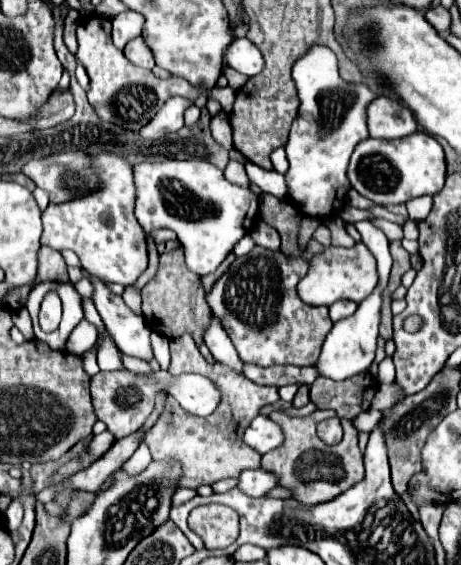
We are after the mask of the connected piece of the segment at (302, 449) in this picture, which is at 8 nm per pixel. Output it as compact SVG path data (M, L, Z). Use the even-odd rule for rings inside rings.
M315 410L309 416L303 418L291 418L281 412L271 412L271 420L277 422L283 430L283 446L279 450L271 450L261 456L261 466L275 472L279 478L279 484L295 492L295 500L301 504L319 504L333 500L353 484L361 482L365 476L363 468L363 454L357 446L357 430L353 428L351 420L341 418L343 424L343 440L335 446L327 446L325 442L319 440L315 426L325 420L337 416L335 410Z

